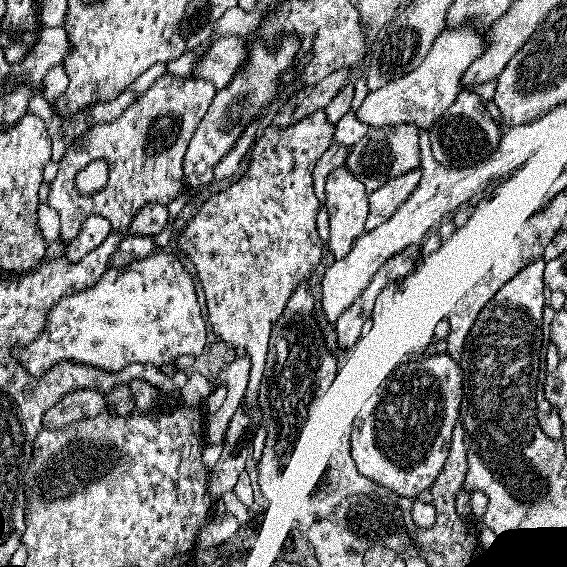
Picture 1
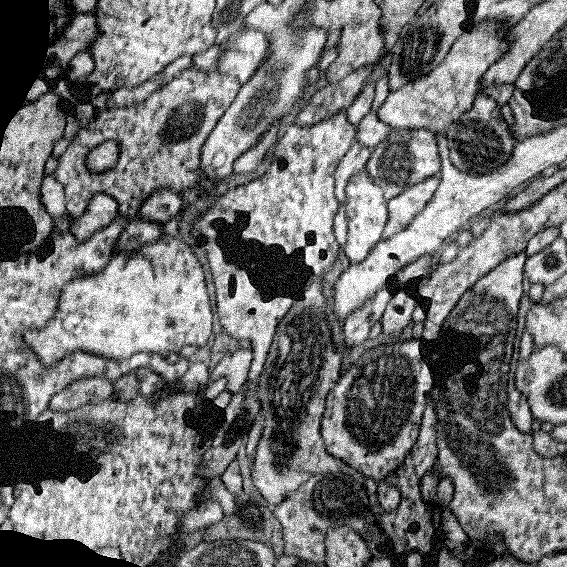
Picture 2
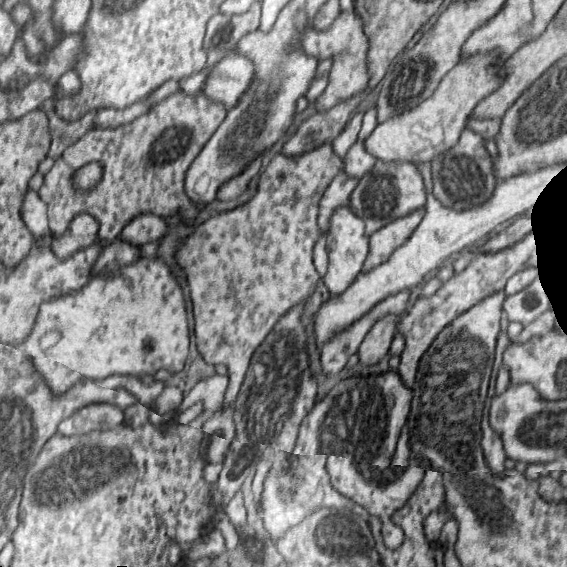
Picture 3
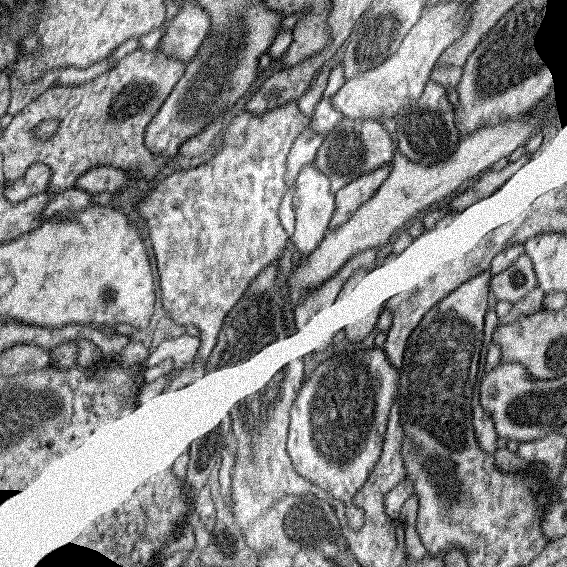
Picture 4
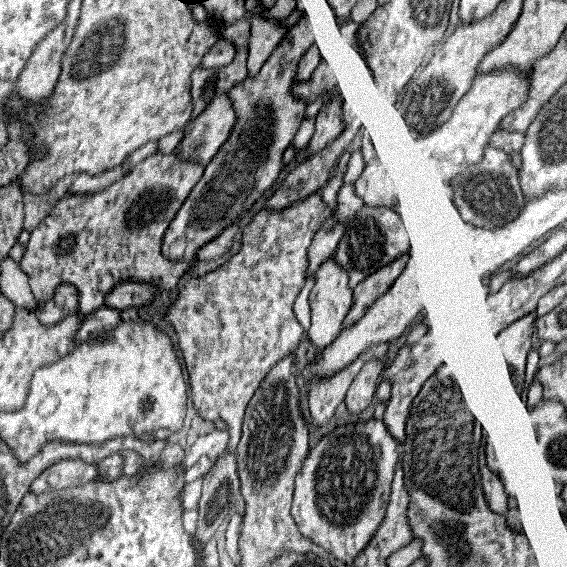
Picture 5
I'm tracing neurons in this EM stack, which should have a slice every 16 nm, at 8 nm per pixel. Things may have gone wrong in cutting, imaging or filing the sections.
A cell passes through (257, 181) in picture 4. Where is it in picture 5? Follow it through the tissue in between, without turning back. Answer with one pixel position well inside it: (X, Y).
(233, 325)

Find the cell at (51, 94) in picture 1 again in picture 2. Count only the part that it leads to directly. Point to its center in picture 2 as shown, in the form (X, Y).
(83, 66)

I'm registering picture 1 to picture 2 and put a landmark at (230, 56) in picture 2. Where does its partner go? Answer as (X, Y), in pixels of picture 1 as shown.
(203, 62)

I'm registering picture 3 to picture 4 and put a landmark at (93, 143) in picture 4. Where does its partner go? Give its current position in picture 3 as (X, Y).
(135, 191)

